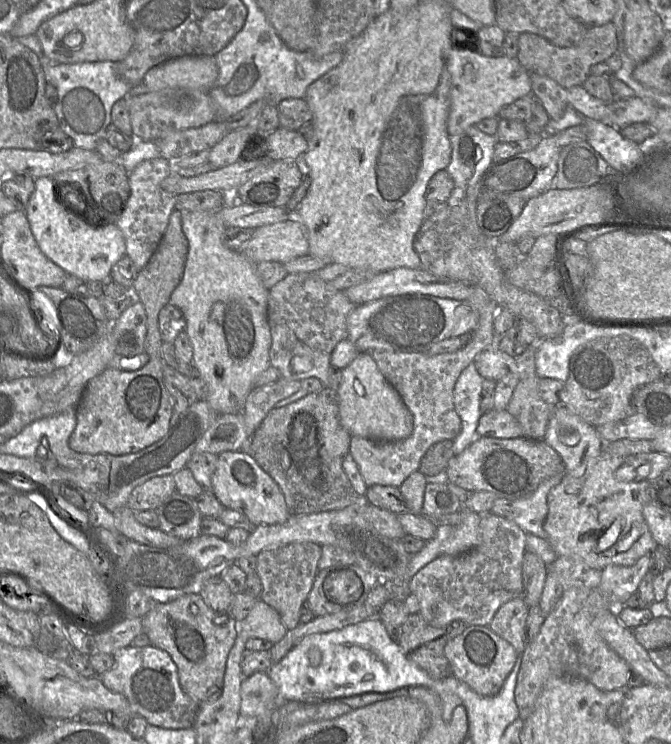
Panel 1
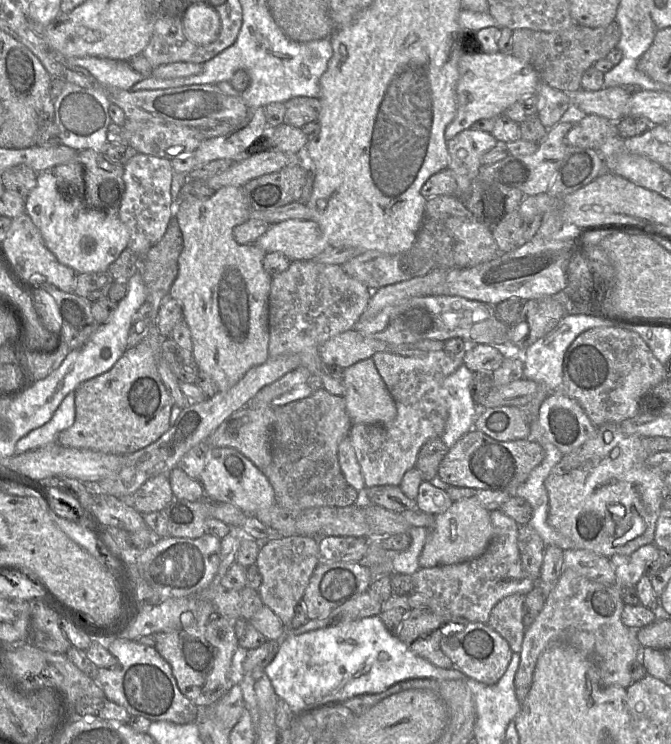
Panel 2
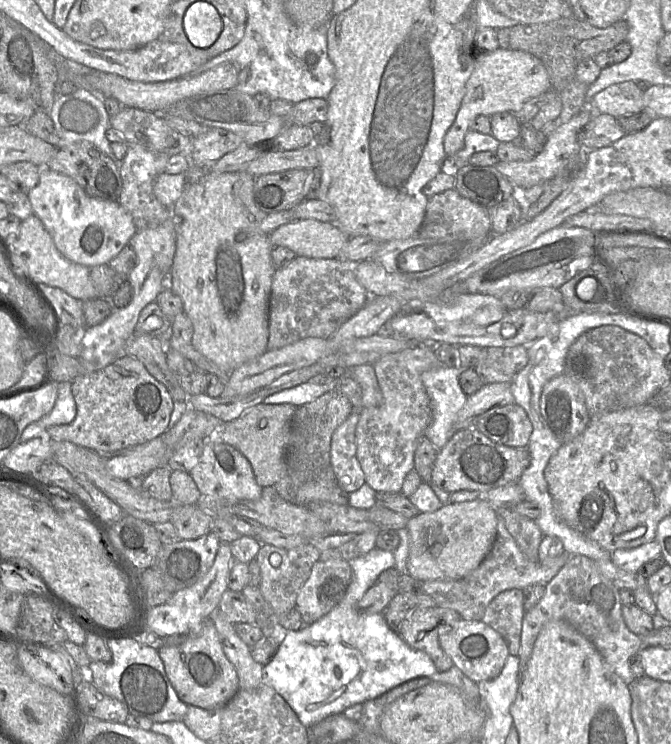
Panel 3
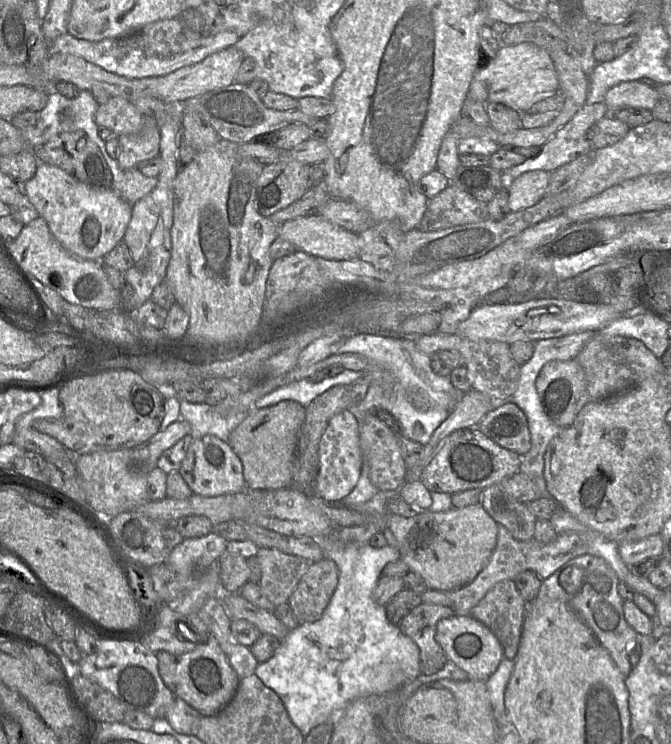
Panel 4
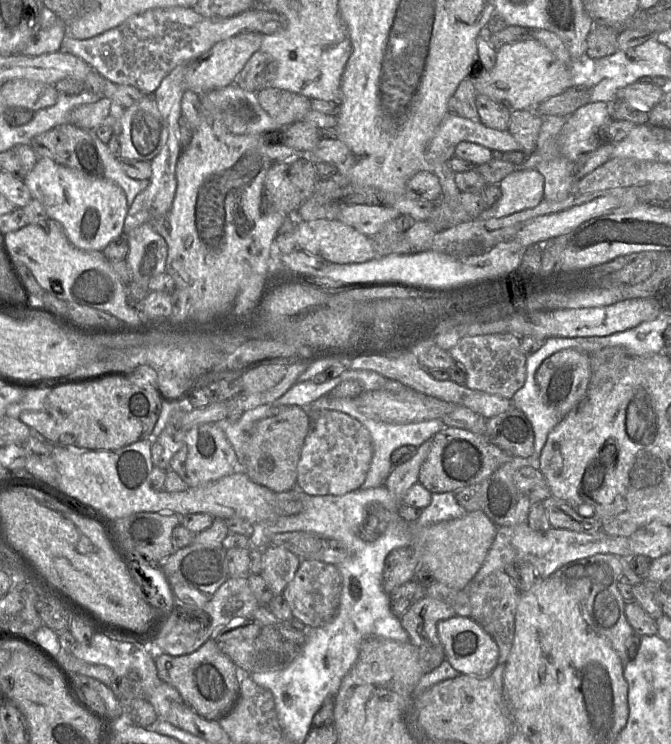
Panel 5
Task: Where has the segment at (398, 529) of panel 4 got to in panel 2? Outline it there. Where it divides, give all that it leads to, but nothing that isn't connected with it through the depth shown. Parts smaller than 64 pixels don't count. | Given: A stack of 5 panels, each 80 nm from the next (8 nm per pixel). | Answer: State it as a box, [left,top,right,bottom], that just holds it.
[419,497,493,568]

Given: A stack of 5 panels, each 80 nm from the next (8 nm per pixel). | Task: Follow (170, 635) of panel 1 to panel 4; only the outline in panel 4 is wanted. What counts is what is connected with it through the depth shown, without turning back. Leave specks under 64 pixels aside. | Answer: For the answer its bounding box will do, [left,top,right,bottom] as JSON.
[156,634,240,716]

